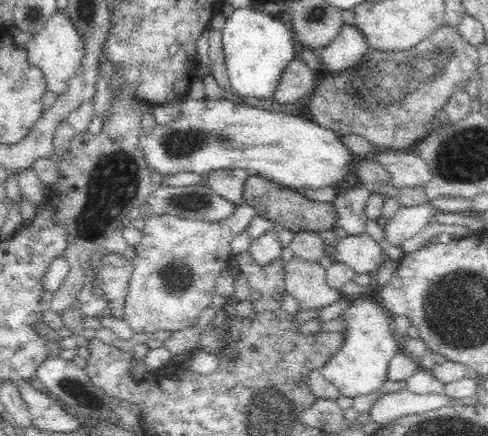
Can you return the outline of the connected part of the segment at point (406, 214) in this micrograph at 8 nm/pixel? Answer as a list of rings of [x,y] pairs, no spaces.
[[[432,205],[413,207],[399,206],[396,214],[385,224],[383,230],[386,242],[394,248],[401,248],[408,239],[423,234],[423,228],[431,222],[436,208]]]

